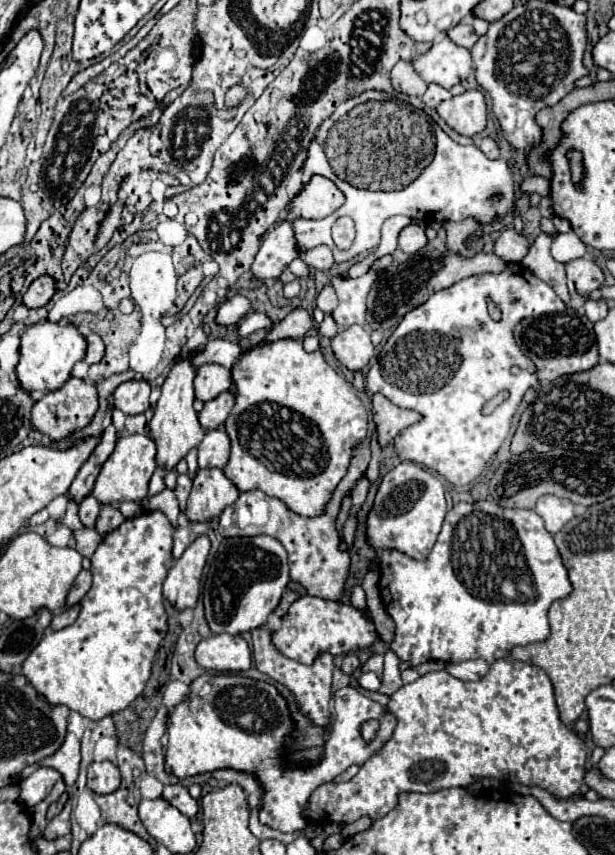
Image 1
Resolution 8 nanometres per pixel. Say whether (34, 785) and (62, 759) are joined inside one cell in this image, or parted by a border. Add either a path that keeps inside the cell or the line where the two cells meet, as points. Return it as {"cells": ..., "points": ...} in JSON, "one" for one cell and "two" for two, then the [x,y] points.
{"cells":"two","points":[[21,780],[27,779],[38,767],[41,766],[56,769],[56,771],[60,773],[61,778]]}

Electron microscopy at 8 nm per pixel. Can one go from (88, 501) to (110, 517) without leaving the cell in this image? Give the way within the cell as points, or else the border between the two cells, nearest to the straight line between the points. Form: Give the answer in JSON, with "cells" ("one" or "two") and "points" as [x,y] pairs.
{"cells":"two","points":[[95,528],[96,521],[98,520],[101,511],[101,505]]}

